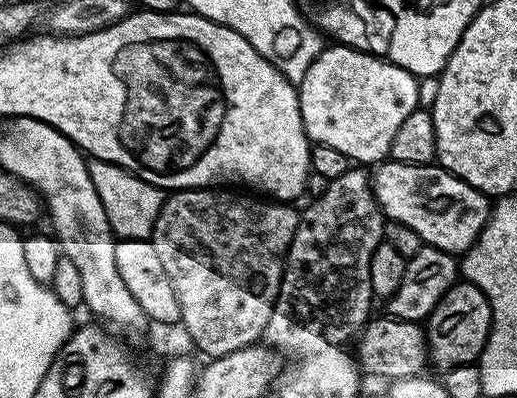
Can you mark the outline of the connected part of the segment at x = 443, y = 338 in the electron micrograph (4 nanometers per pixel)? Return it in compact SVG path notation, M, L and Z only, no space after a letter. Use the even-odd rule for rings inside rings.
M458 281L457 285L446 292L441 303L429 313L424 327L432 365L437 365L438 371L444 372L459 364L476 363L489 338L492 323L493 309L487 296L475 284Z

